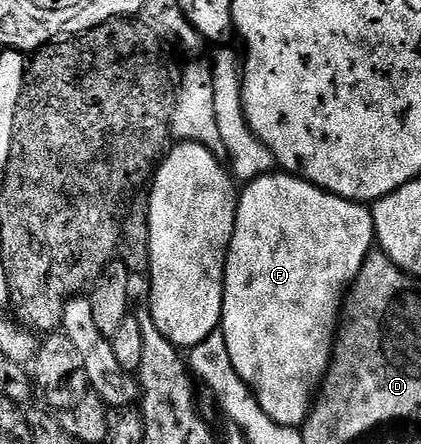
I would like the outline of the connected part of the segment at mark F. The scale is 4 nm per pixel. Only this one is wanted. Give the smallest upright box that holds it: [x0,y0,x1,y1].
[220,172,375,428]

